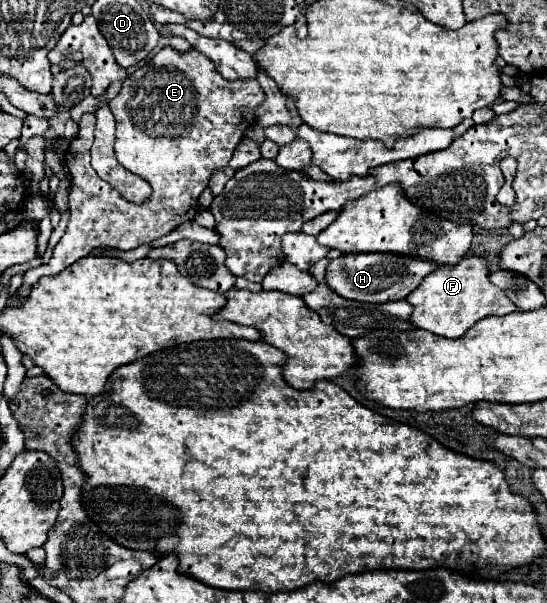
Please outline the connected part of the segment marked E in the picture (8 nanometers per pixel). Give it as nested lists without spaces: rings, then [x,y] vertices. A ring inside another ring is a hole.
[[[167,46],[153,56],[151,64],[141,66],[127,76],[117,98],[109,102],[117,120],[115,154],[125,168],[143,176],[153,186],[151,200],[141,206],[129,204],[107,182],[101,182],[91,166],[89,152],[95,116],[83,114],[79,120],[79,134],[73,138],[69,154],[65,156],[71,174],[71,218],[63,238],[53,248],[51,260],[23,274],[23,284],[19,288],[21,302],[27,300],[35,280],[65,270],[79,258],[85,258],[93,248],[109,246],[133,250],[141,244],[151,244],[173,232],[179,224],[193,220],[199,194],[207,188],[211,174],[229,164],[245,130],[255,124],[255,106],[259,106],[263,98],[263,88],[255,78],[227,82],[215,70],[213,62],[195,48],[179,52]]]

